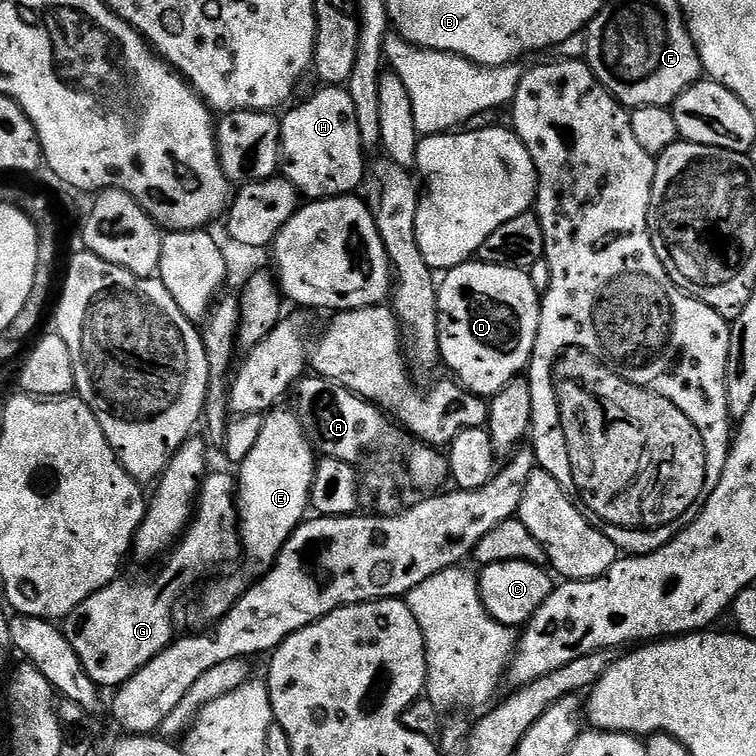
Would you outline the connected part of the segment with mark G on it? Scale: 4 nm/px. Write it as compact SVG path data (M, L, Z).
M209 471L200 484L200 494L196 498L196 507L191 521L184 530L183 536L176 541L174 547L167 553L166 559L159 565L153 580L124 580L117 578L112 583L90 594L86 602L82 602L70 615L62 621L64 637L74 646L74 654L82 662L86 674L101 689L115 690L125 684L150 658L154 658L166 646L172 643L172 607L183 592L188 592L207 572L212 572L220 563L228 564L231 560L241 559L242 545L238 531L238 513L236 497L238 495L238 480L228 472Z

